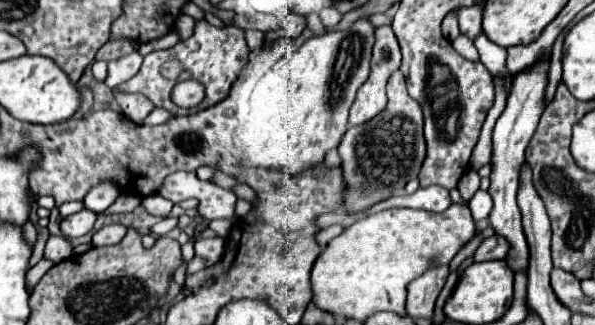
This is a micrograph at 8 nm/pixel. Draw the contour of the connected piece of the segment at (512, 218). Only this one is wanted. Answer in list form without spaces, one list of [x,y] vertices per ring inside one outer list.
[[[541,60],[531,70],[525,70],[513,78],[513,88],[507,98],[507,106],[499,116],[493,130],[493,156],[491,156],[491,188],[489,194],[493,198],[493,210],[489,214],[489,224],[497,230],[499,236],[505,236],[511,244],[511,252],[507,264],[511,270],[527,270],[529,264],[529,248],[521,228],[521,212],[517,206],[517,186],[519,186],[519,166],[525,162],[525,148],[539,124],[539,118],[545,110],[543,96],[547,86],[547,68],[549,60]]]

